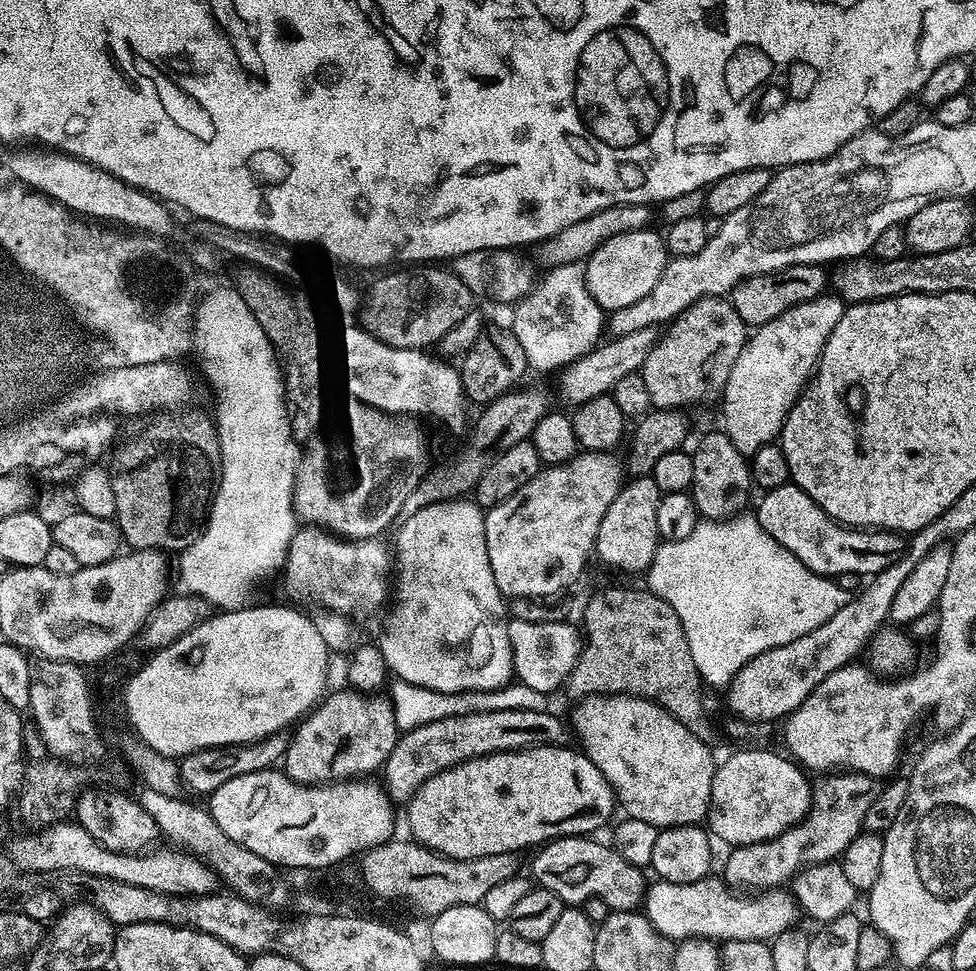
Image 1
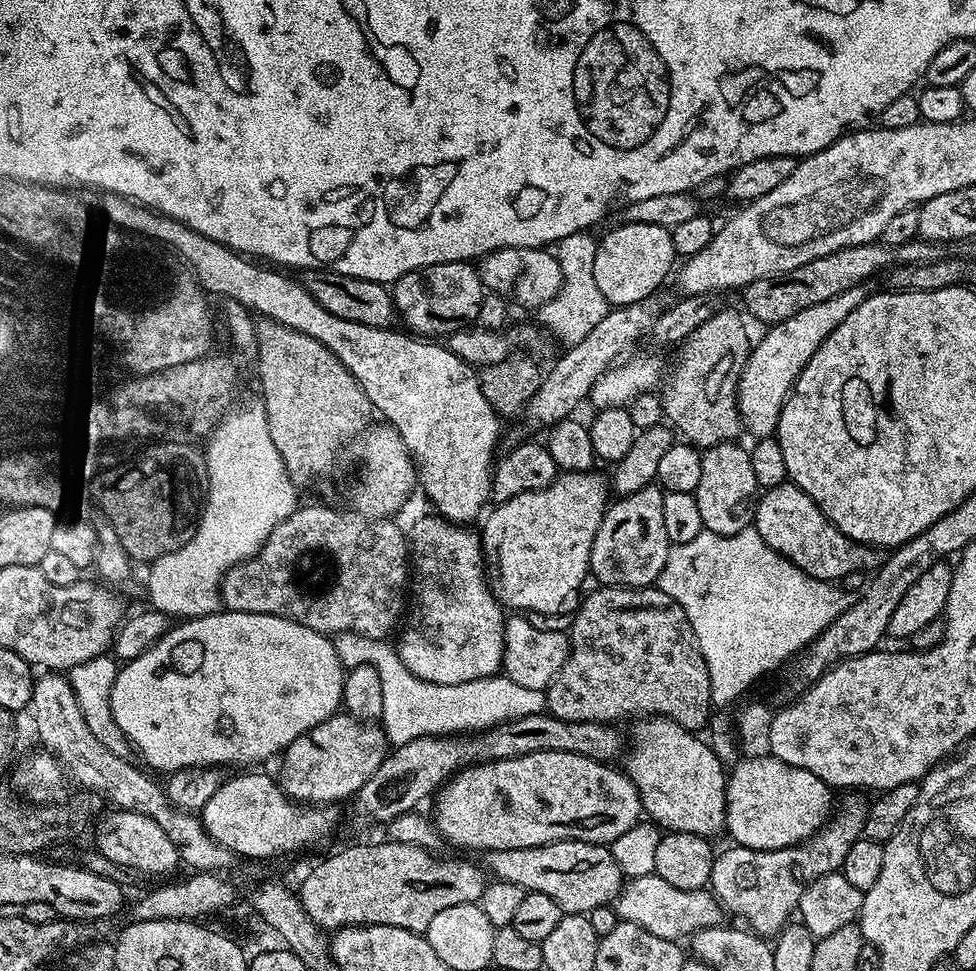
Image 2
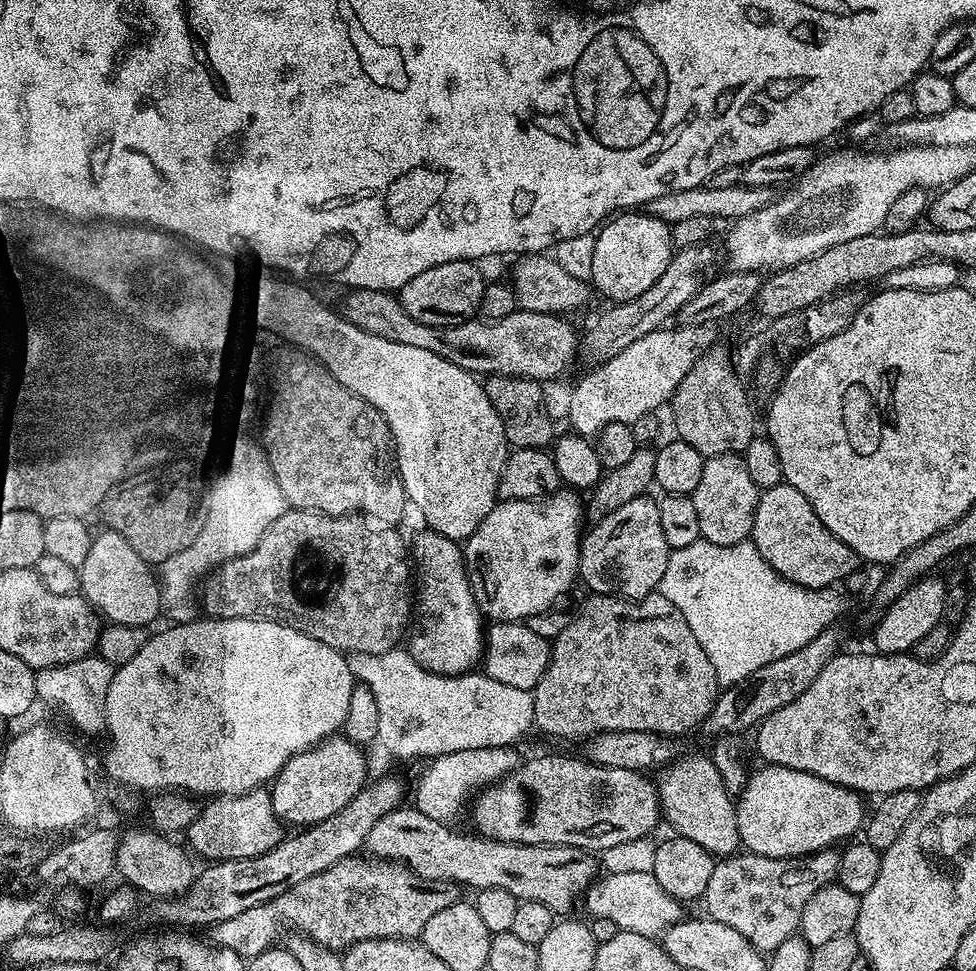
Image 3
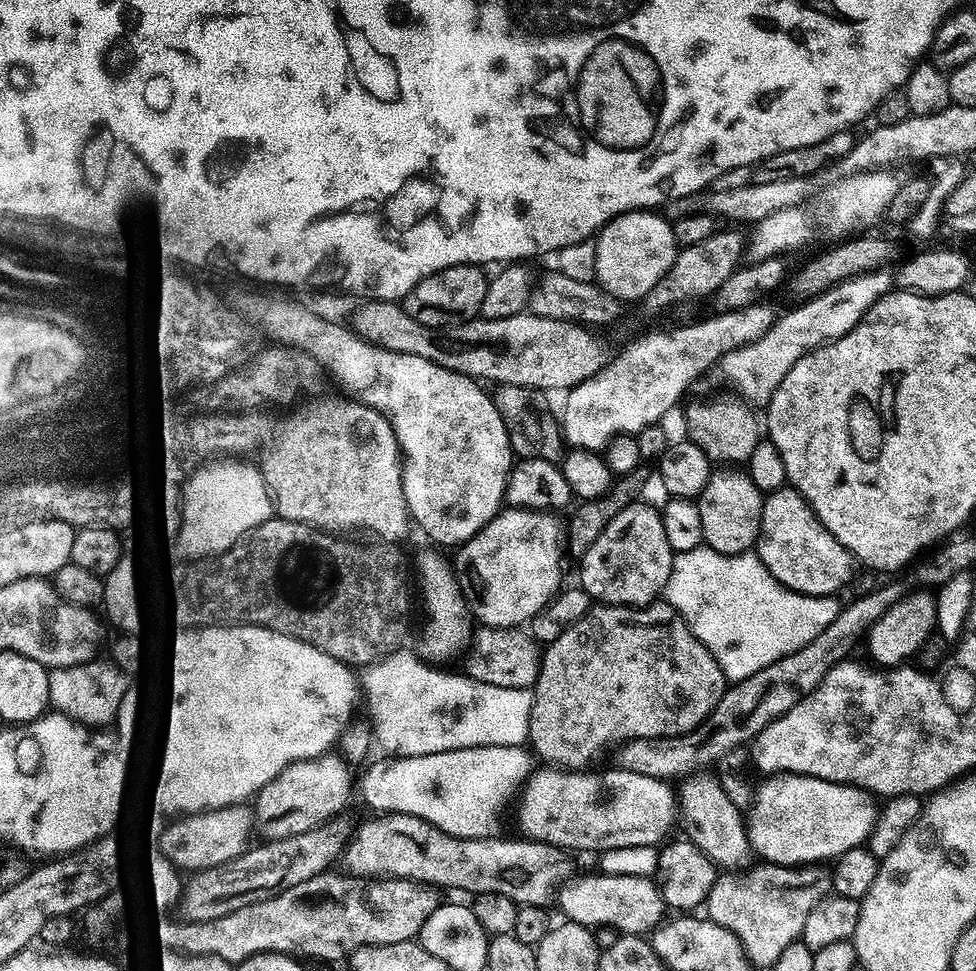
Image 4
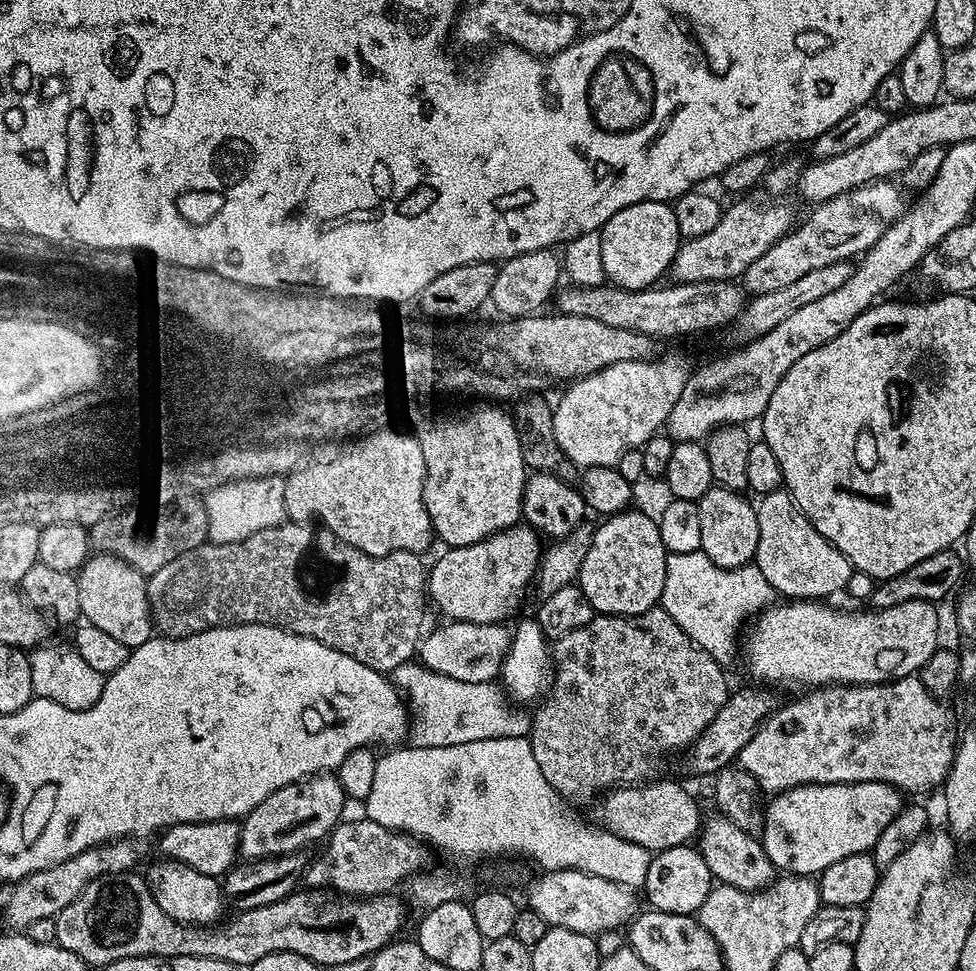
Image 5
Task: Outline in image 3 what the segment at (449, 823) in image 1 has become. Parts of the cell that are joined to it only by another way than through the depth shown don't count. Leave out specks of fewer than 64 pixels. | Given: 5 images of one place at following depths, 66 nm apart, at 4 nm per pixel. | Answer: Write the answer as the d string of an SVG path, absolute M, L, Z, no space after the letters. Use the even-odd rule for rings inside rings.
M536 756L523 764L524 761L475 797L471 805L472 820L479 835L507 844L562 844L566 848L603 850L622 846L622 842L645 839L655 830L656 823L661 823L660 793L643 772L589 764L572 756Z

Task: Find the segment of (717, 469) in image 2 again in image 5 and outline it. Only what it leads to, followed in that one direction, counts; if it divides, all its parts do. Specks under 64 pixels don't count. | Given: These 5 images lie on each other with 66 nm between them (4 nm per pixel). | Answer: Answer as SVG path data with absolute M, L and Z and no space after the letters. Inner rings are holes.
M713 486L698 502L698 523L702 526L702 546L700 551L719 568L740 568L743 564L755 561L758 550L758 518L756 504L747 500L747 495L735 492L729 488Z

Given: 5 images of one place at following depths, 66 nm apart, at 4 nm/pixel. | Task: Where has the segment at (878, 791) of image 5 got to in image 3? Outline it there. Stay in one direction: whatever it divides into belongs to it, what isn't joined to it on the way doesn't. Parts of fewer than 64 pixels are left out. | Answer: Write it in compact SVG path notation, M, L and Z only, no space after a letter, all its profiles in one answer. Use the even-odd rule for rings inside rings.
M777 764L760 766L757 772L755 769L749 775L745 788L735 801L740 843L756 856L783 860L796 860L808 857L811 852L823 852L836 846L839 840L851 841L855 837L852 835L855 832L857 835L863 829L866 823L866 808L864 812L864 804L860 800L863 800L861 793L838 786L834 782L826 782L809 772L783 768Z

